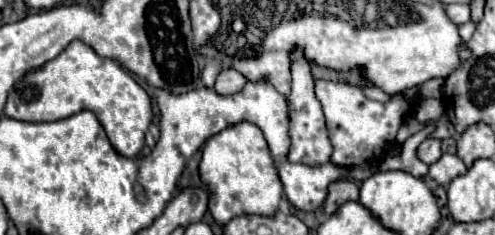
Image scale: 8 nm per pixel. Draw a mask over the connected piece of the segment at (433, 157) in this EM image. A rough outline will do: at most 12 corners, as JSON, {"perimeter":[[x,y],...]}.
{"perimeter":[[428,137],[416,151],[426,165],[442,157],[442,139]]}

